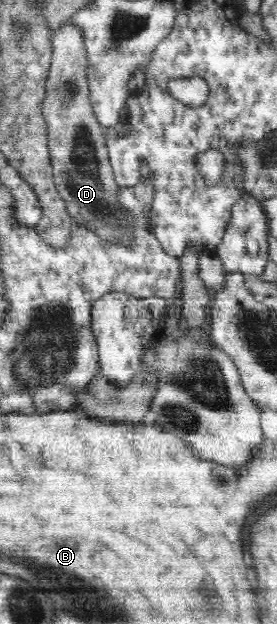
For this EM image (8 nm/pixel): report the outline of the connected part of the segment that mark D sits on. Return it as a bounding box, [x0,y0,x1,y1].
[41,18,134,244]

